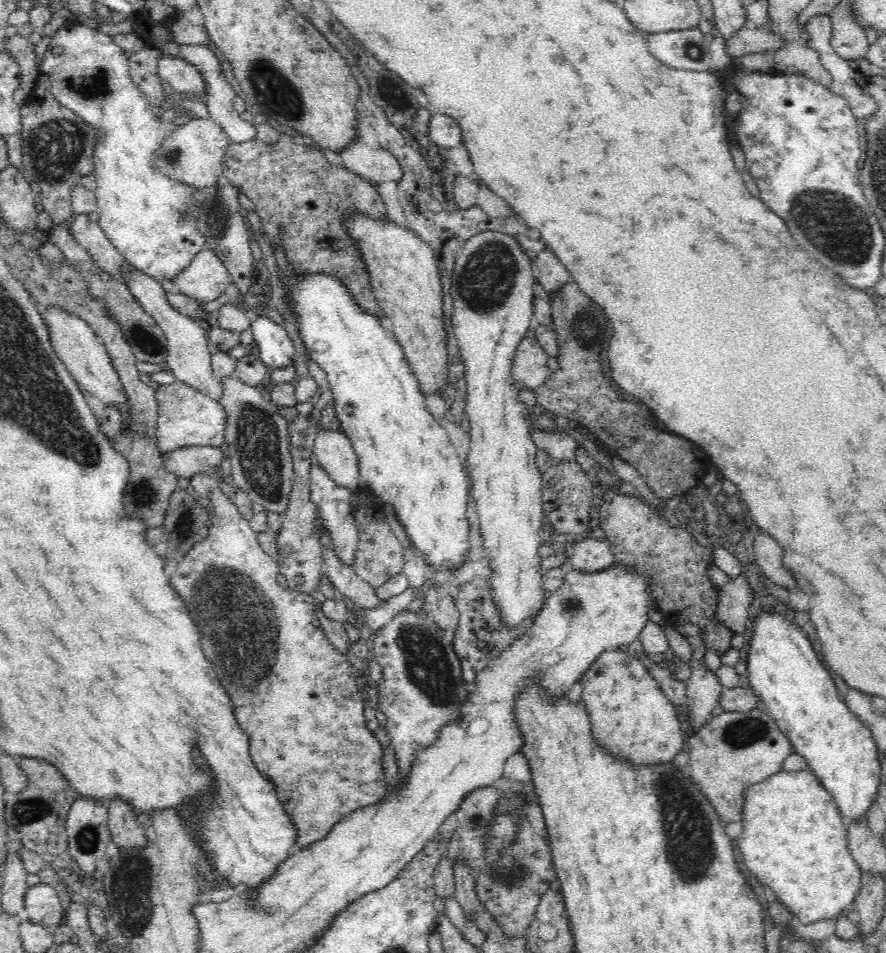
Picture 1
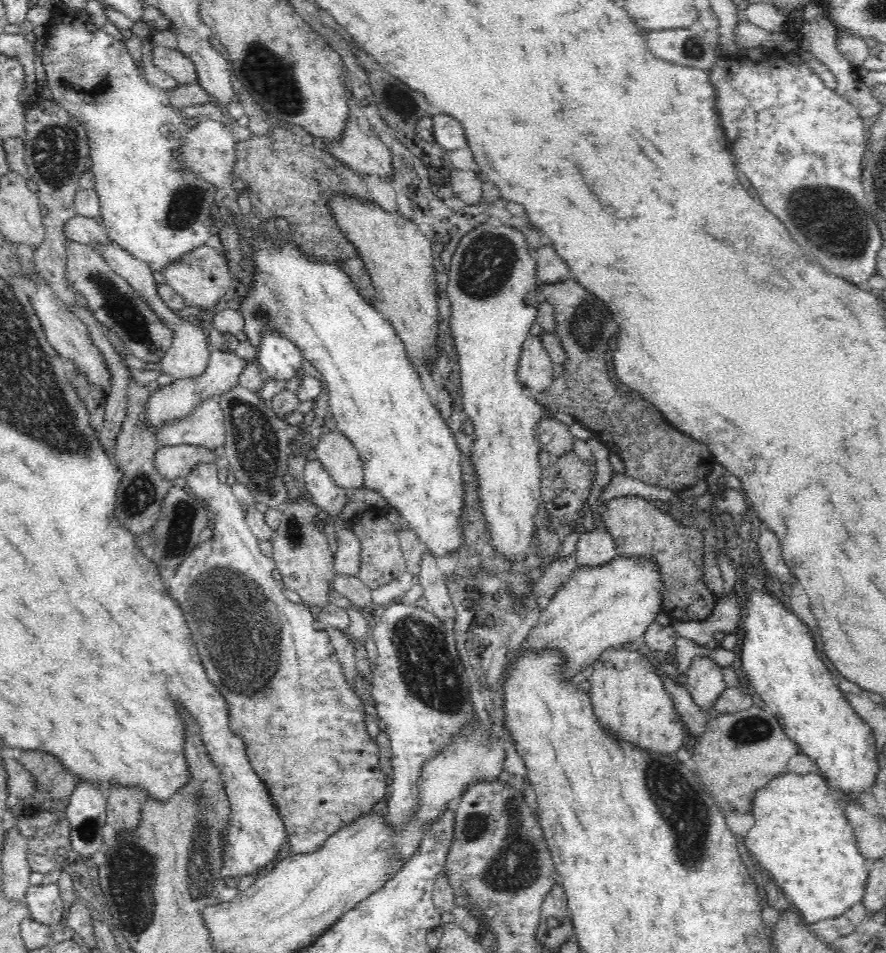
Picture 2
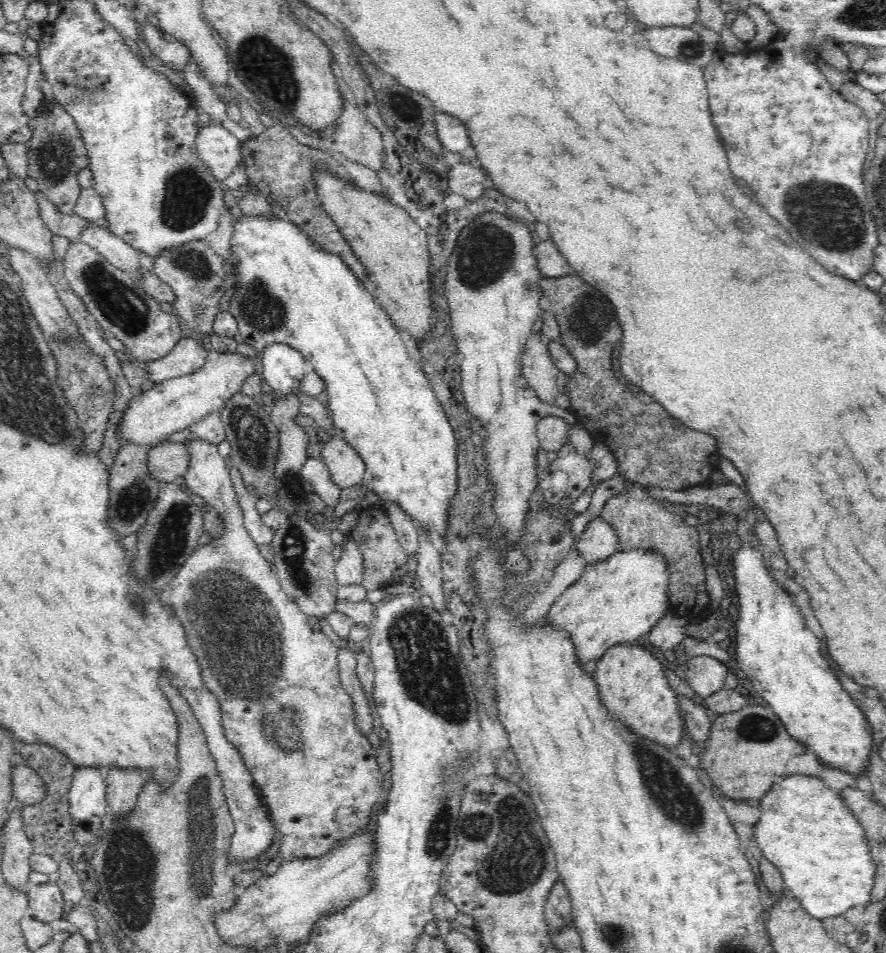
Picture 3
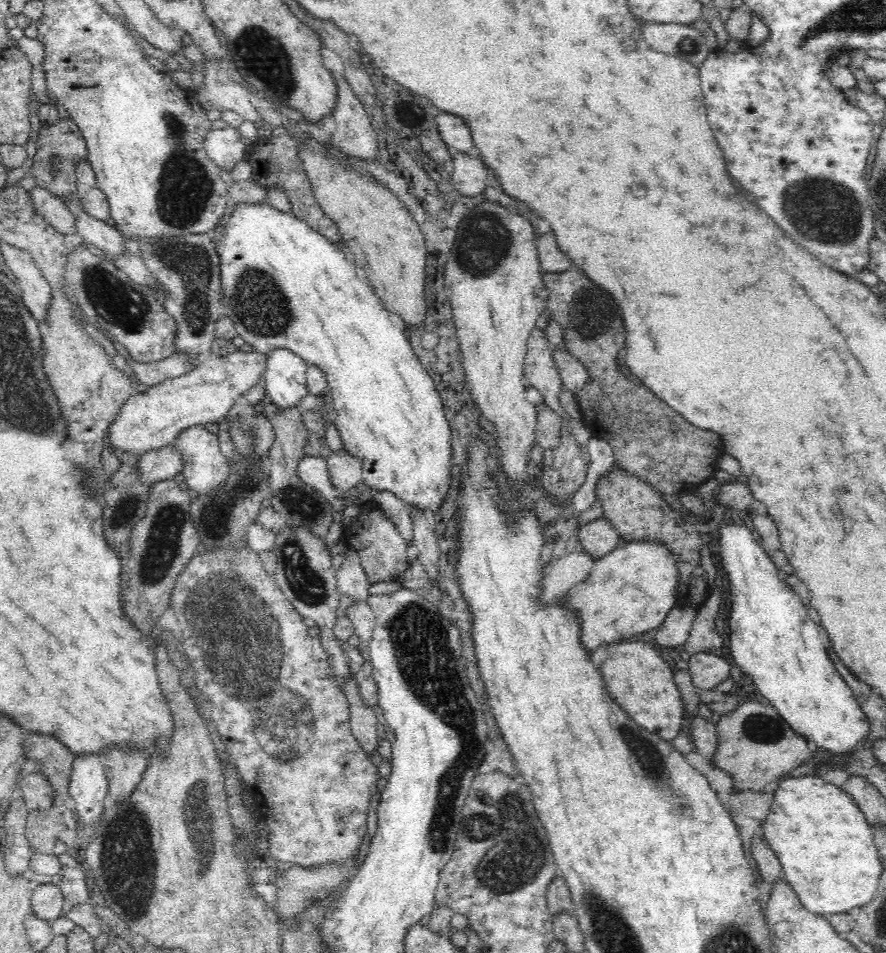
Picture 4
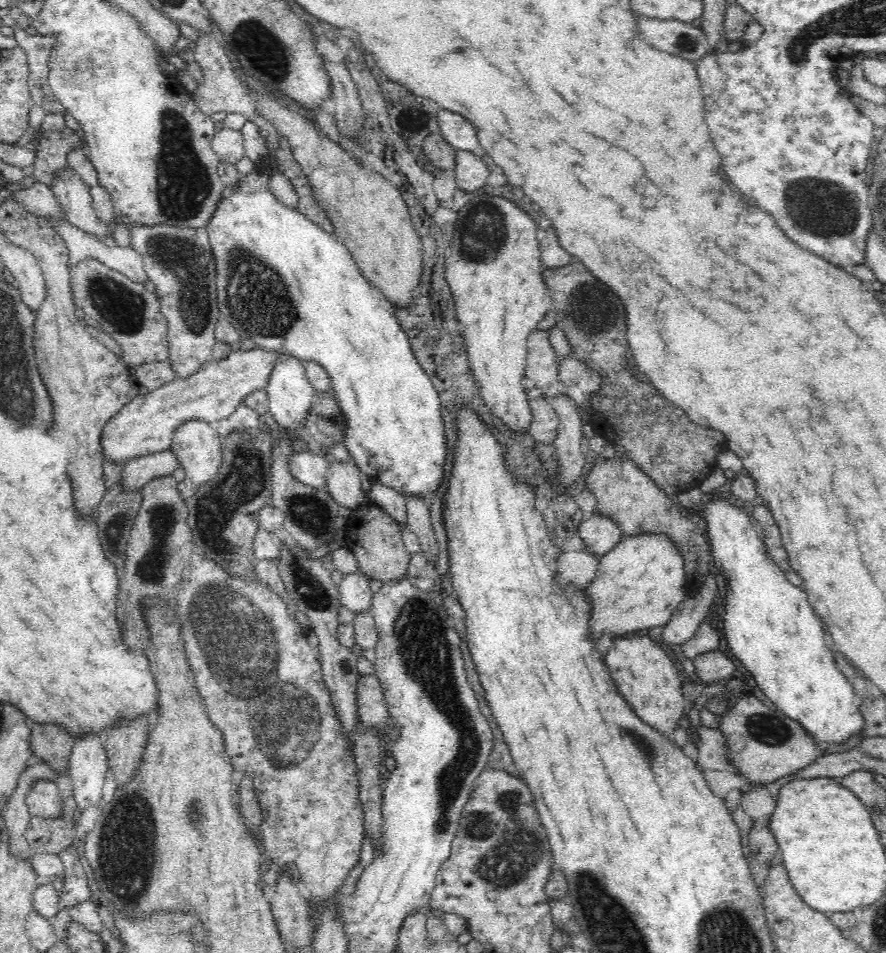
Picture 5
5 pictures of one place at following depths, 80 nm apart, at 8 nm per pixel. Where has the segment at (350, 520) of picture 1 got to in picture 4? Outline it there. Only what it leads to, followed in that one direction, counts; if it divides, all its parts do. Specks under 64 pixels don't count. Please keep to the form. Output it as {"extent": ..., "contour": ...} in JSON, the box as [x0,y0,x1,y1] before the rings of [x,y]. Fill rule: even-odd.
{"extent":[296,455,372,605],"contour":[[[303,455],[296,466],[296,472],[304,484],[316,489],[324,496],[335,508],[338,514],[346,508],[340,493],[334,489],[330,480],[327,459],[320,455]],[[349,551],[348,560],[345,560],[336,574],[337,589],[340,596],[346,595],[352,599],[352,605],[360,604],[372,596],[368,592],[371,586],[356,551]]]}

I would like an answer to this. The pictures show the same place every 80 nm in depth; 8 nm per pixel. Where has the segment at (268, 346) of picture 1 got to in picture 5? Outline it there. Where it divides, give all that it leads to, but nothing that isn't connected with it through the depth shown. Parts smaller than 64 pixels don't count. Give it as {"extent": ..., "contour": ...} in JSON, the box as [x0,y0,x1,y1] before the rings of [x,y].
{"extent":[265,355,318,441],"contour":[[[280,355],[282,355],[282,358],[277,360],[265,388],[269,412],[276,424],[286,432],[288,438],[292,439],[292,441],[308,440],[305,424],[310,407],[318,394],[316,394],[307,377],[304,364],[302,365],[300,361],[289,355]]]}

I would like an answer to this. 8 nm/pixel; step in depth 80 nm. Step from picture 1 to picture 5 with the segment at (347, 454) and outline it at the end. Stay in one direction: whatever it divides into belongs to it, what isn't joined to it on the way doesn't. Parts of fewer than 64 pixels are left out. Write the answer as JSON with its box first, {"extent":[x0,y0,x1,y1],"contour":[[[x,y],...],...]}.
{"extent":[325,458,369,509],"contour":[[[352,458],[344,463],[335,460],[327,470],[325,493],[340,506],[350,509],[369,502],[369,496],[360,487],[360,471]]]}

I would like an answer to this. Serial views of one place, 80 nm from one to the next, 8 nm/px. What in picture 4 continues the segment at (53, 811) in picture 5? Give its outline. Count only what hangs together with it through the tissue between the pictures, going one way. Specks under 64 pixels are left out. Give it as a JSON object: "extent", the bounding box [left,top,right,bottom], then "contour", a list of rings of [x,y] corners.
{"extent":[18,773,55,811],"contour":[[[40,773],[21,774],[18,791],[30,811],[45,811],[55,803],[55,790],[48,779]]]}

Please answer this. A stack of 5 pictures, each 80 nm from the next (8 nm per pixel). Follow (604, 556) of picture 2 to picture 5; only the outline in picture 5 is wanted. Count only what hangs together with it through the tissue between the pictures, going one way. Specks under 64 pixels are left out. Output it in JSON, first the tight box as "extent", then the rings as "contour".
{"extent":[577,512,625,556],"contour":[[[598,512],[591,518],[581,521],[577,535],[596,556],[603,556],[610,552],[625,537],[618,521]]]}

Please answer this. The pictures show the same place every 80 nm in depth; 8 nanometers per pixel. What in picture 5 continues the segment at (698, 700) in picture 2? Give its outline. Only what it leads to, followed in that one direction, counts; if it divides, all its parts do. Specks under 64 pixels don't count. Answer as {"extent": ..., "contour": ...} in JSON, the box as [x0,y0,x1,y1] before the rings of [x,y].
{"extent":[693,648,736,682],"contour":[[[719,648],[708,650],[696,656],[693,660],[695,673],[700,682],[724,682],[734,674],[736,665],[732,659],[722,653]]]}

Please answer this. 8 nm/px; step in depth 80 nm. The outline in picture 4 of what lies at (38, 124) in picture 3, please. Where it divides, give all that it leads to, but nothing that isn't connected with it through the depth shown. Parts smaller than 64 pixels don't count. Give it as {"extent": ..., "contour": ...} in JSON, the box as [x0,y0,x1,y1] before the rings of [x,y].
{"extent":[28,119,87,202],"contour":[[[60,119],[58,124],[40,129],[34,164],[28,173],[35,179],[36,184],[54,193],[64,202],[70,196],[76,196],[76,163],[86,159],[86,156],[87,144],[81,135],[80,127],[73,120]]]}

